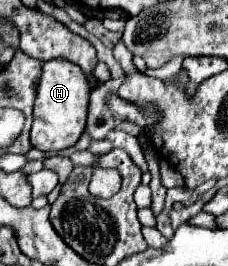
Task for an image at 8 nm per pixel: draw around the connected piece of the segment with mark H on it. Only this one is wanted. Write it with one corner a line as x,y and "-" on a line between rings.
50,60
42,66
42,76
38,82
36,104
34,104
34,122
30,130
30,144
42,152
58,152
68,146
74,146
86,126
86,108
88,108
90,86
80,66
68,60

